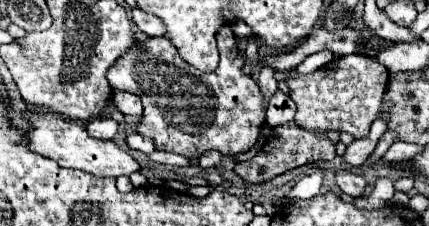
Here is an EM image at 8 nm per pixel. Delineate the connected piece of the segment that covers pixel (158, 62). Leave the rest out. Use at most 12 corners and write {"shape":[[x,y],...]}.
{"shape":[[228,25],[202,73],[164,37],[108,69],[136,133],[198,159],[246,153],[266,121]]}

